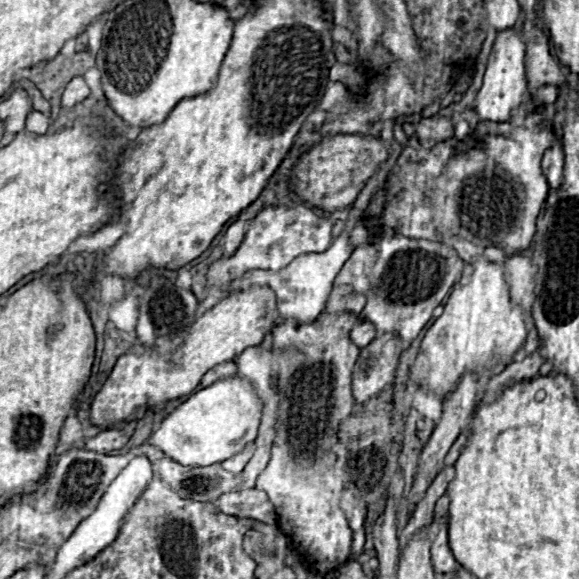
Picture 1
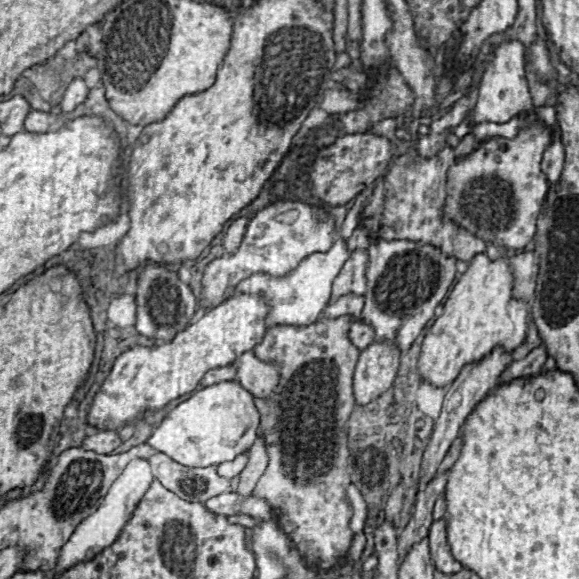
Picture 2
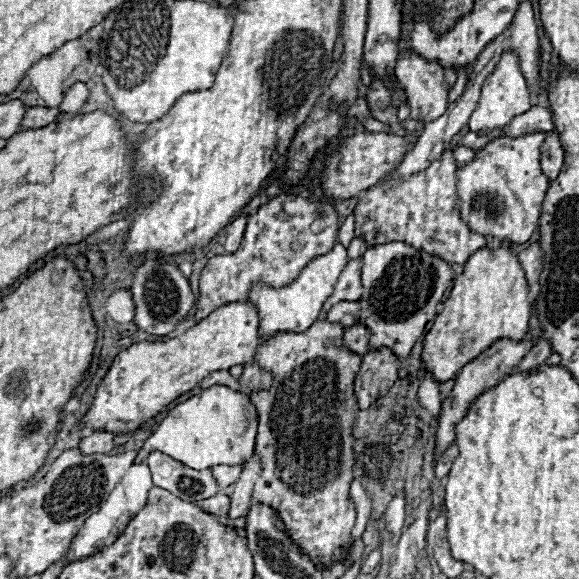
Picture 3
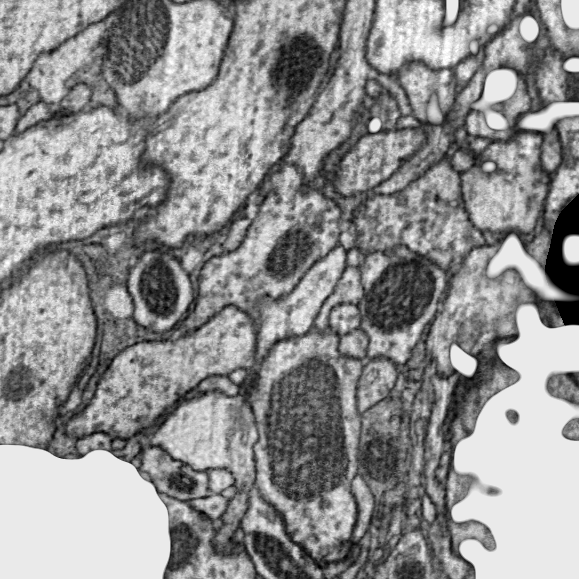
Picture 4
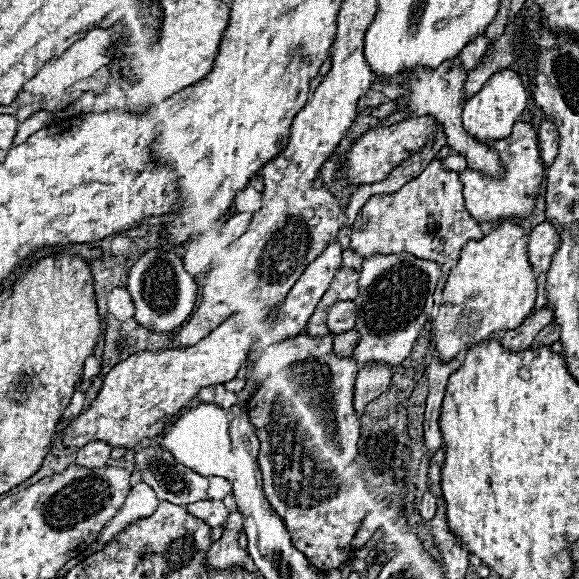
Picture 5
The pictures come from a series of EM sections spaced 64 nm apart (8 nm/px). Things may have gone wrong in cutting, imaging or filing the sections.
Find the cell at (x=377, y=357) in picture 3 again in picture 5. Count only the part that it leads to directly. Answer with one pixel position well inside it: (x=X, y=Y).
(x=373, y=379)

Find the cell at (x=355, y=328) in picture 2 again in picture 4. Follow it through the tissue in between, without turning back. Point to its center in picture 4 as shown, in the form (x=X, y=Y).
(x=353, y=345)

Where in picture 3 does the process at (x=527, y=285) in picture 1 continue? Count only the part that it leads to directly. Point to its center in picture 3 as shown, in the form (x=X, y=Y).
(x=532, y=259)

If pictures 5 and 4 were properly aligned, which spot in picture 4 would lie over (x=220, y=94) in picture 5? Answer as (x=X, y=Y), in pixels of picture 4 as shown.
(x=223, y=100)

